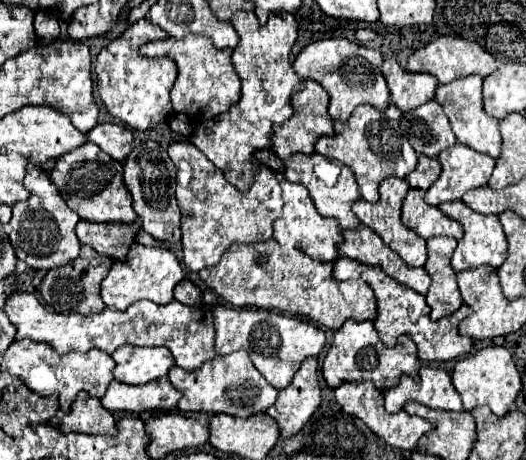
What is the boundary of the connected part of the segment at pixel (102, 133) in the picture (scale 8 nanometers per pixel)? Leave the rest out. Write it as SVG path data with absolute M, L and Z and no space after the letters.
M99 123L95 125L89 133L87 139L95 145L99 145L107 155L111 155L117 161L123 161L129 151L131 151L131 141L133 141L133 133L123 127L123 125L115 125L115 123Z

